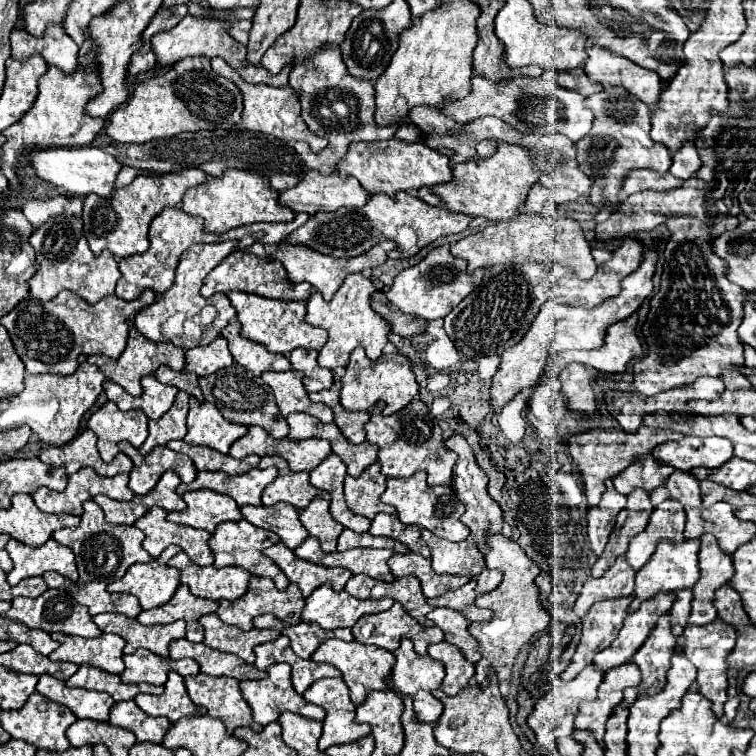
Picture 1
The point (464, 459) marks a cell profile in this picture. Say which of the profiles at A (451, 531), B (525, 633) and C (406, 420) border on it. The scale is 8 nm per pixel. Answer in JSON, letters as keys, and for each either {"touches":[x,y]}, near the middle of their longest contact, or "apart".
{"A":{"touches":[464,510]},"B":{"touches":[490,535]},"C":{"touches":[454,462]}}

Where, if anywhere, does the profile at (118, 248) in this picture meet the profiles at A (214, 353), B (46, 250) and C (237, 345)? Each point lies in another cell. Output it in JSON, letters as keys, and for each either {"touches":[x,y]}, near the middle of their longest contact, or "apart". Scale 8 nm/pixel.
{"A":"apart","B":{"touches":[91,249]},"C":"apart"}

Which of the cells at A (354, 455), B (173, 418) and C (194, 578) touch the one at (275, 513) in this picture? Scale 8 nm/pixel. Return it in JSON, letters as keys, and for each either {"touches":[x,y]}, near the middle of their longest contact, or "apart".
{"A":"apart","B":"apart","C":"apart"}

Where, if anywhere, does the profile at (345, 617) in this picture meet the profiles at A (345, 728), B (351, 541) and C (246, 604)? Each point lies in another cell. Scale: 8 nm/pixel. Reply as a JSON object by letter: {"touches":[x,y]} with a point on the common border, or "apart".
{"A":"apart","B":"apart","C":{"touches":[302,610]}}

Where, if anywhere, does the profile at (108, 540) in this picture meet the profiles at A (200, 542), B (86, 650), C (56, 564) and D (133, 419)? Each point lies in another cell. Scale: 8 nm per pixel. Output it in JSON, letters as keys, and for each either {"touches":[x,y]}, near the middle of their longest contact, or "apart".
{"A":{"touches":[143,541]},"B":"apart","C":{"touches":[73,554]},"D":"apart"}

